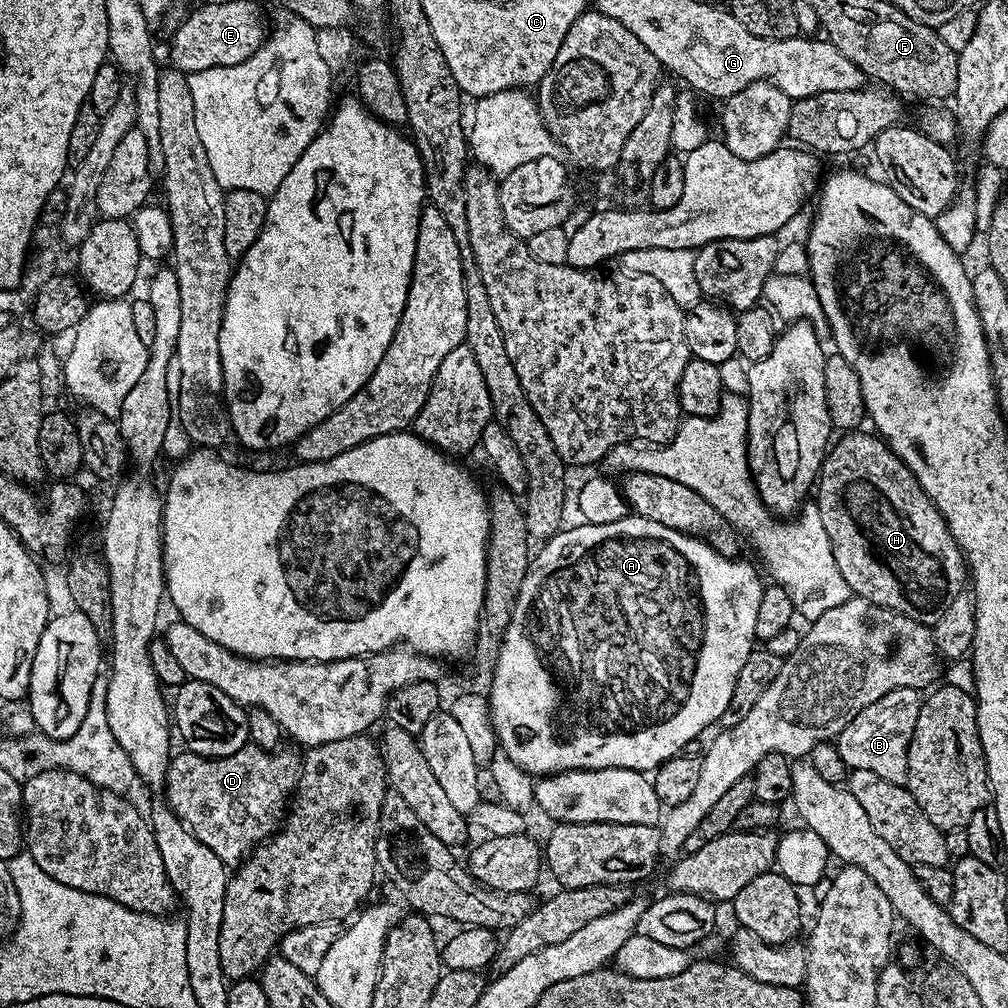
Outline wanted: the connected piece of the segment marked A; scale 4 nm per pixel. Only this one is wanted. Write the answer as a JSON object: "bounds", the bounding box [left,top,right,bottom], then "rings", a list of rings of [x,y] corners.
{"bounds":[486,514,762,778],"rings":[[[626,514],[621,520],[609,524],[577,524],[577,528],[565,527],[543,541],[541,548],[544,549],[531,557],[526,578],[522,578],[522,590],[518,590],[514,610],[504,637],[500,639],[496,666],[490,673],[492,689],[486,692],[492,728],[499,751],[505,752],[522,771],[536,778],[551,776],[554,772],[599,768],[629,768],[648,774],[671,756],[681,755],[687,749],[684,747],[703,728],[715,725],[730,706],[738,670],[742,670],[742,662],[746,662],[754,650],[762,583],[750,565],[739,564],[739,559],[724,556],[703,539],[662,526],[662,522],[650,522],[638,515]]]}

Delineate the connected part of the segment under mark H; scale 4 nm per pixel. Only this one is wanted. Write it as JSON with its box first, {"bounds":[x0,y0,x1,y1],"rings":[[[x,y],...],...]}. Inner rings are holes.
{"bounds":[814,431,965,626],"rings":[[[845,431],[841,435],[844,437],[829,447],[814,488],[814,502],[822,516],[826,538],[830,538],[834,562],[838,564],[842,578],[846,578],[846,586],[850,586],[853,596],[861,596],[871,604],[914,618],[919,624],[934,626],[946,610],[950,610],[950,602],[965,591],[965,557],[950,534],[948,521],[920,489],[912,471],[879,435],[864,431]]]}

